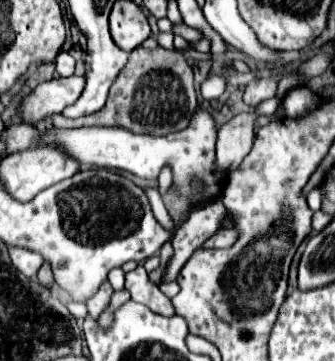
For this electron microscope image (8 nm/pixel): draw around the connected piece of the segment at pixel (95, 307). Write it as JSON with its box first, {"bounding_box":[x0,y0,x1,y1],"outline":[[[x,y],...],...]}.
{"bounding_box":[86,280,112,318],"outline":[[[106,280],[100,288],[98,288],[98,292],[92,296],[92,298],[88,298],[86,300],[86,306],[88,306],[88,314],[90,316],[94,316],[94,318],[98,318],[100,316],[100,312],[108,306],[108,302],[110,302],[110,296],[112,296],[112,286],[110,286],[110,282]]]}

